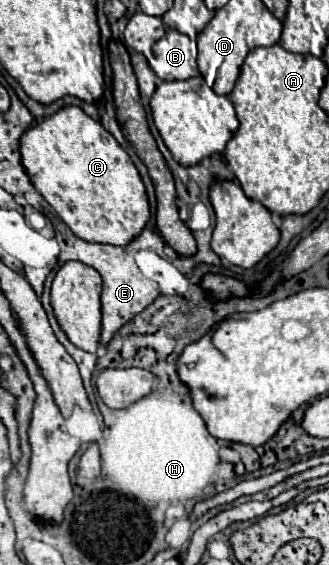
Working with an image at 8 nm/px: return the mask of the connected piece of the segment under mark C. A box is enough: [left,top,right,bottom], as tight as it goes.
[20,105,150,247]

